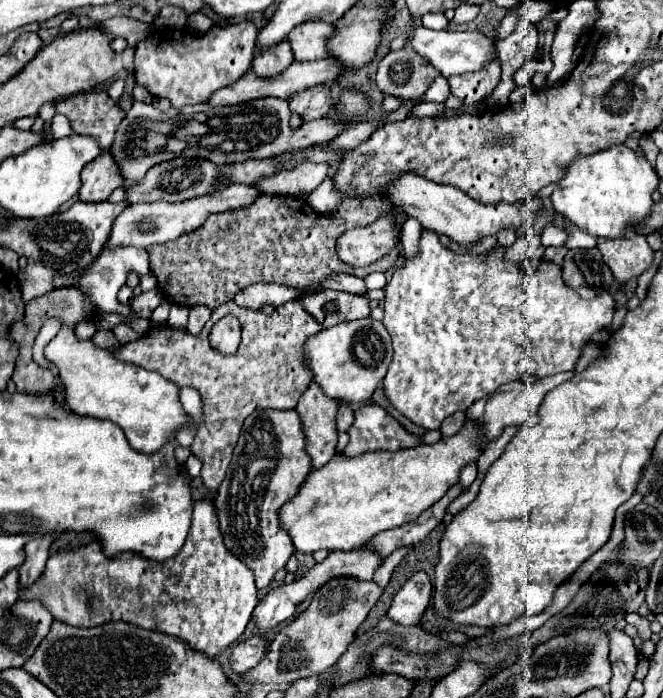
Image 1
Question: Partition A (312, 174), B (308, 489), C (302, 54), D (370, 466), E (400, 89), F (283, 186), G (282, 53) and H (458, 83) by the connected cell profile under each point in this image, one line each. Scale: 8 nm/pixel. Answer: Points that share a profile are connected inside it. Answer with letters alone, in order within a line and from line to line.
A F
B D
C
E
G
H

